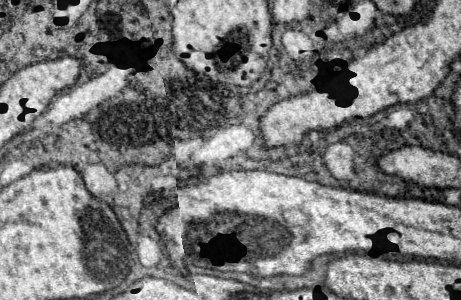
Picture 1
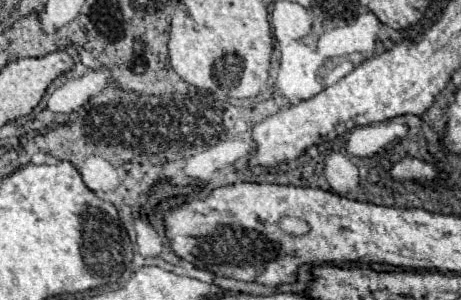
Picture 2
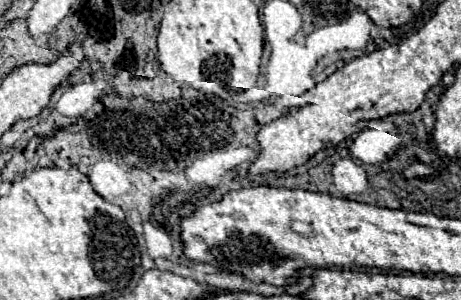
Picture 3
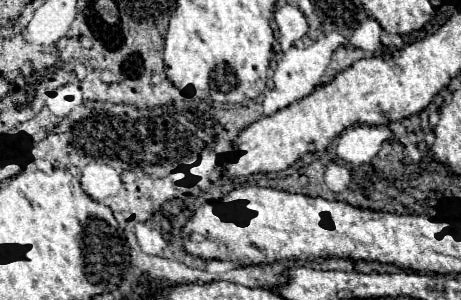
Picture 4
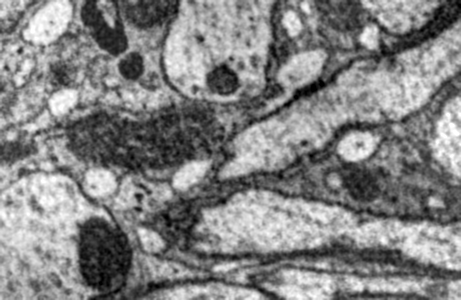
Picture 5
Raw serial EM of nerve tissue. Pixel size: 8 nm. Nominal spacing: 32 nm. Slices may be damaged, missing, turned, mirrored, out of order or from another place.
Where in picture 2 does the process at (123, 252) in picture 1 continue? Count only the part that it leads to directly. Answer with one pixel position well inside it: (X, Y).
(43, 234)

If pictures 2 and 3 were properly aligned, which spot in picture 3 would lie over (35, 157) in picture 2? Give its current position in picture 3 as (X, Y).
(44, 160)

